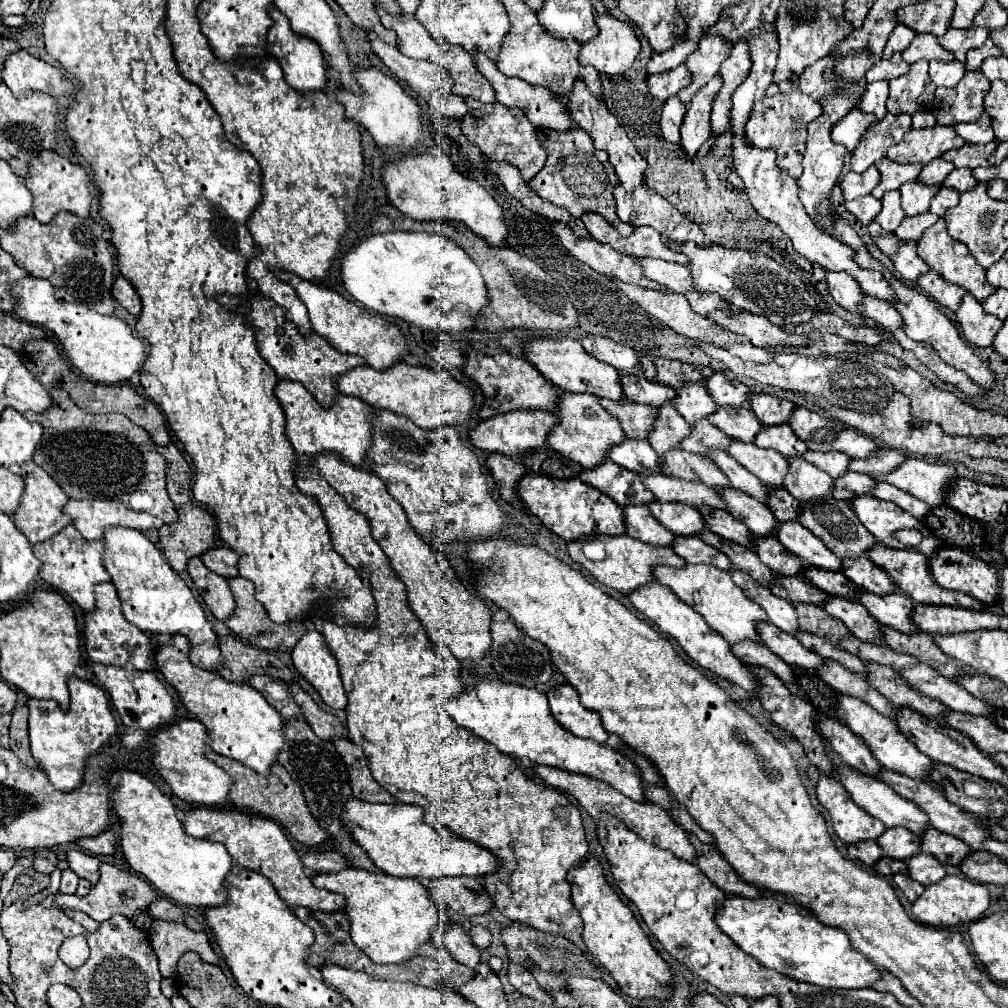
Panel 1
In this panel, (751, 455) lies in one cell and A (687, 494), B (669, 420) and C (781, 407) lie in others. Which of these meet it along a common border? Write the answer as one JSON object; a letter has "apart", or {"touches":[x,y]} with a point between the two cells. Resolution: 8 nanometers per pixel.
{"A":"apart","B":"apart","C":"apart"}

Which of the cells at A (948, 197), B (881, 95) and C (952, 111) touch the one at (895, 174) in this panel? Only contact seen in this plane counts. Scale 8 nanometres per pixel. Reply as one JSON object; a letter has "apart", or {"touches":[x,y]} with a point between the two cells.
{"A":"apart","B":"apart","C":"apart"}

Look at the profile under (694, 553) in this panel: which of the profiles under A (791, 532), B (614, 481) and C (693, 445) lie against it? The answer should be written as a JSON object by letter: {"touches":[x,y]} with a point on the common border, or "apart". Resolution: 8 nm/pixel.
{"A":"apart","B":"apart","C":"apart"}

